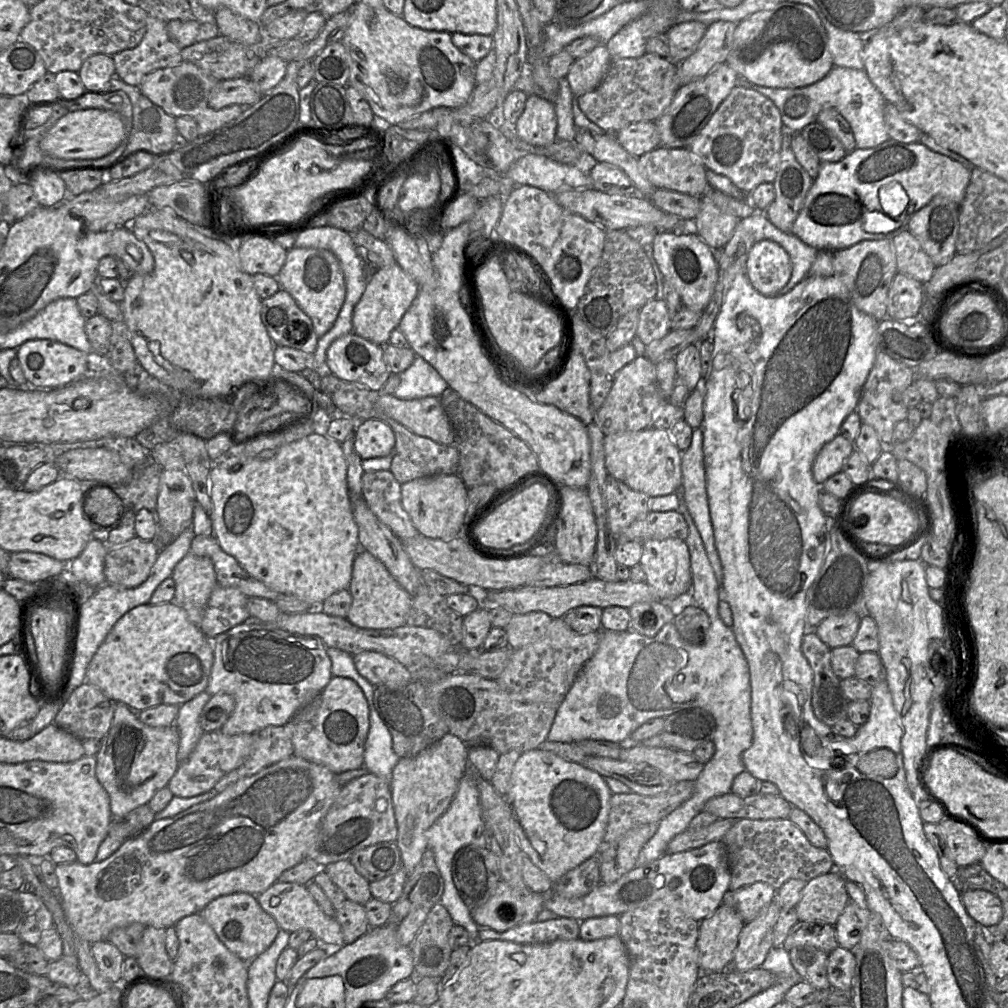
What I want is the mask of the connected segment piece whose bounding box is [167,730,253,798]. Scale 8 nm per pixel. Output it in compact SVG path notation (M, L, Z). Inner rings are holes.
M220 730L203 733L189 757L179 764L167 787L173 796L190 798L206 793L214 788L217 782L232 770L240 767L251 753L252 734L224 735Z

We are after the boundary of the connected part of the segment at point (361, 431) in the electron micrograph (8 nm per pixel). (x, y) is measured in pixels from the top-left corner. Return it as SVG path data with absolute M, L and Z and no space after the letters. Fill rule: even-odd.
M382 420L355 421L354 447L362 460L388 456L395 447L395 436Z

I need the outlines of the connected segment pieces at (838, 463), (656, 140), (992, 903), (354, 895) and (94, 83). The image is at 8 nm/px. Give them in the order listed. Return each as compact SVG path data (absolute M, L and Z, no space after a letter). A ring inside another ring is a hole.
M839 434L826 443L812 465L812 475L815 482L822 485L828 478L841 472L844 462L854 450L854 442Z
M652 121L632 123L614 136L629 154L637 158L660 146L660 137Z
M968 890L961 893L967 913L985 927L995 926L1003 917L1001 900L987 890Z
M349 860L330 863L323 870L342 890L346 899L364 906L372 898L370 883L356 871Z
M105 54L92 55L83 62L78 74L87 91L102 92L115 76L113 57Z

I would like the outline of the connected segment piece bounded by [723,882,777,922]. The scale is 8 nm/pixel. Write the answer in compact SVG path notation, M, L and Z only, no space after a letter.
M755 882L739 890L728 890L723 903L733 907L745 922L755 919L774 899L777 889L765 882Z

